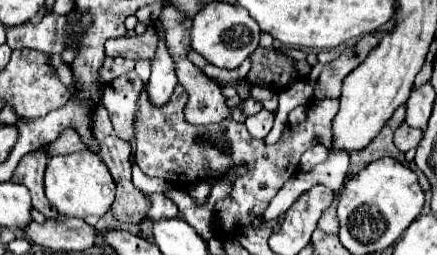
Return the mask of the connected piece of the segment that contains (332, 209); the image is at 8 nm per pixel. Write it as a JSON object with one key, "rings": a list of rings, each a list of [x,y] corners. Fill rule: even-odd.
{"rings":[[[339,190],[335,192],[335,198],[332,204],[323,212],[320,217],[320,223],[318,223],[318,229],[330,233],[330,235],[338,234],[339,221],[337,217],[337,204],[339,200]]]}

